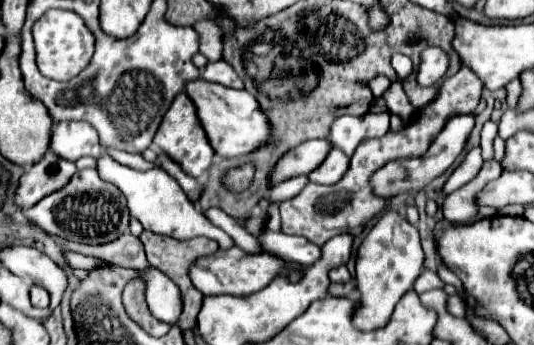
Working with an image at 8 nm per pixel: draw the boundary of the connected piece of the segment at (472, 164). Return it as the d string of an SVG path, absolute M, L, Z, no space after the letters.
M473 147L473 149L467 153L465 161L463 161L463 163L453 171L453 175L445 181L443 193L445 193L445 195L447 195L447 193L453 193L455 189L459 189L459 187L463 187L467 181L471 181L471 179L479 173L481 163L483 163L483 159L481 159L481 149L479 149L479 147Z

